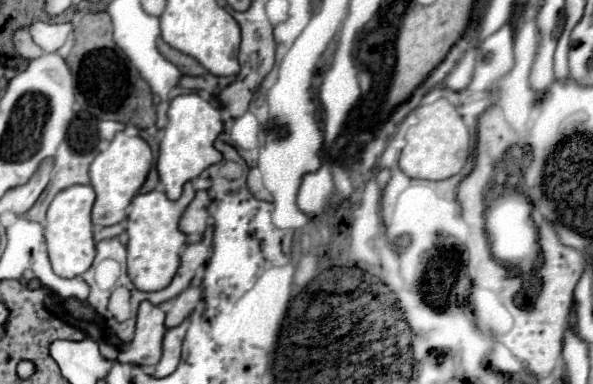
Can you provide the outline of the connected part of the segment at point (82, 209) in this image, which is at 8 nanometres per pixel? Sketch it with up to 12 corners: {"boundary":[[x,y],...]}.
{"boundary":[[90,185],[60,191],[44,237],[60,277],[82,275],[96,257]]}

